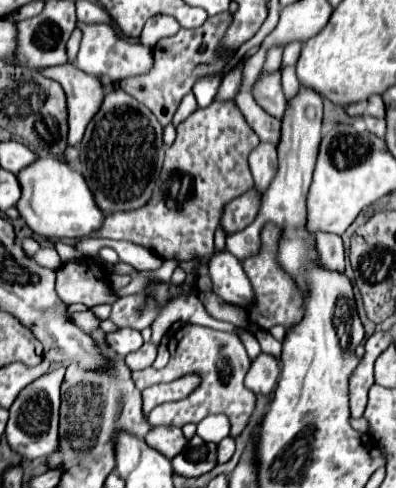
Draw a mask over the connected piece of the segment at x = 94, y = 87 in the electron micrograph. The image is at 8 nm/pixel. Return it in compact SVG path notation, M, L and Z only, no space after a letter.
M73 63L39 69L39 73L61 83L69 107L69 145L77 145L85 133L87 123L103 103L105 87L101 79L83 73Z

